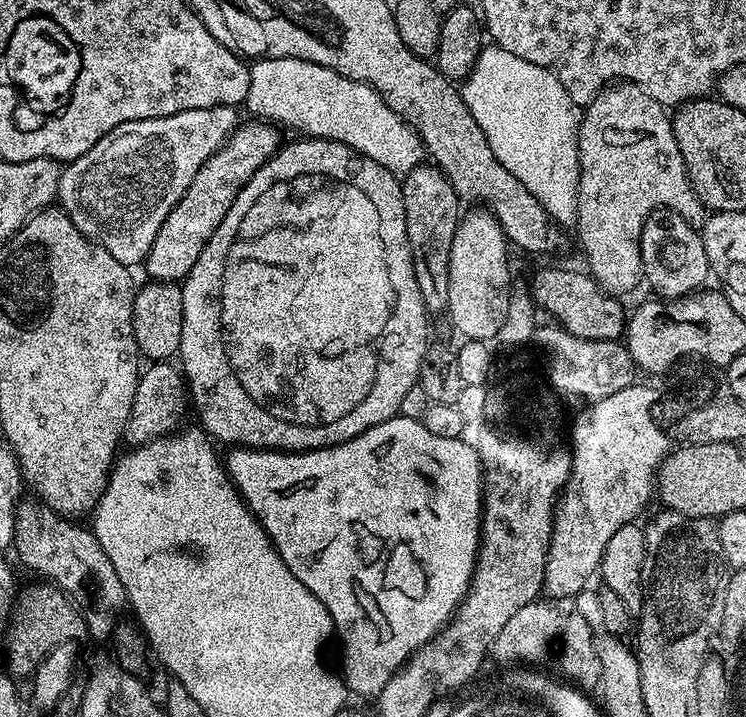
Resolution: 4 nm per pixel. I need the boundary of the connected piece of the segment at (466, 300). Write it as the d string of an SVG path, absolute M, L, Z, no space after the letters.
M486 210L459 221L452 240L446 314L463 339L493 341L506 318L511 292L508 243L500 223Z

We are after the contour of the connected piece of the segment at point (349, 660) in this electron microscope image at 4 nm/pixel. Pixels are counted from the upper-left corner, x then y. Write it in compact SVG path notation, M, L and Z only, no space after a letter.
M399 415L392 420L382 422L378 426L374 426L370 430L366 430L362 434L358 434L358 438L350 438L341 444L335 444L329 448L319 448L318 450L310 450L309 452L270 452L266 448L242 448L233 447L229 456L226 456L226 467L228 476L232 479L236 489L239 490L241 498L248 503L248 509L252 511L257 522L266 530L266 534L272 540L272 545L278 550L278 554L282 558L282 562L286 562L286 566L290 566L290 574L294 574L294 578L298 578L298 582L302 582L302 586L306 586L306 590L310 590L310 594L314 594L314 598L318 598L318 602L322 602L322 606L326 606L326 610L332 619L332 627L334 629L335 639L340 639L340 664L344 667L342 671L342 679L345 689L349 693L357 692L360 696L369 696L375 698L379 696L380 691L386 686L386 682L390 682L390 678L394 678L394 674L399 672L405 664L411 660L412 656L426 642L430 642L430 638L434 638L445 624L451 620L452 615L456 613L456 607L464 599L464 595L468 593L468 587L472 581L472 572L476 568L476 553L480 551L480 518L482 515L482 505L484 502L484 467L480 464L480 455L477 454L475 447L471 443L467 444L467 439L461 438L438 438L438 434L430 434L430 430L426 430L426 426L419 420L411 420L405 416Z

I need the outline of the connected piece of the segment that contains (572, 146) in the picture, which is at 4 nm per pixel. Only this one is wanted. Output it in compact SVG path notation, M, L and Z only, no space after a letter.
M484 46L460 89L467 109L478 126L482 126L482 134L486 134L490 150L494 150L494 158L498 158L498 162L502 162L502 166L506 166L506 170L510 170L510 174L514 174L514 178L518 178L518 182L522 182L522 186L526 186L526 190L538 198L538 202L557 225L575 225L580 181L578 134L582 112L570 94L566 94L562 82L558 82L550 70L534 66L534 62L526 62L526 58L518 58L518 54L510 54L510 50Z

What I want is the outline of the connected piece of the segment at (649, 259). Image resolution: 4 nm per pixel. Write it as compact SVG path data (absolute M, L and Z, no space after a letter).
M655 208L646 218L640 235L640 257L642 258L642 276L653 288L655 295L660 298L676 300L679 296L690 296L693 292L701 291L704 284L710 280L710 269L706 258L706 246L703 235L693 225L686 222L686 218L679 216L669 208Z

